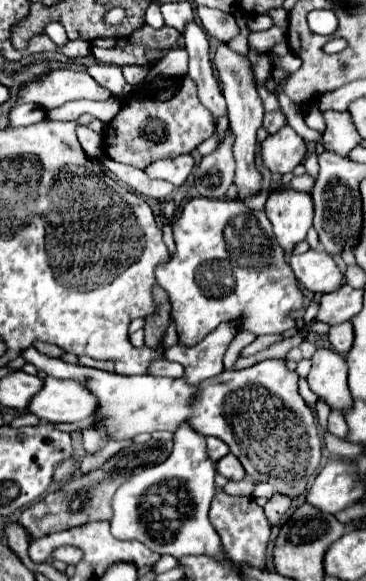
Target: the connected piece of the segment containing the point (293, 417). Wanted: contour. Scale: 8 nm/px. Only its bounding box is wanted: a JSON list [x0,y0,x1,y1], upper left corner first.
[24,347,322,499]

